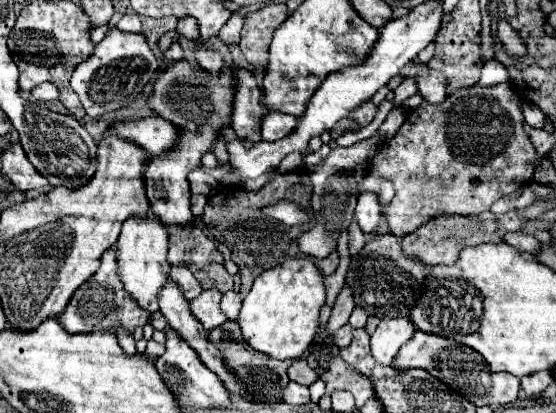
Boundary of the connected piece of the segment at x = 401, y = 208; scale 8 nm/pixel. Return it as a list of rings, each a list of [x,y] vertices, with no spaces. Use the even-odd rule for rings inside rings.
[[[484,88],[484,90],[472,90],[472,92],[456,92],[450,94],[442,104],[428,104],[422,102],[418,108],[410,110],[406,116],[406,122],[402,124],[402,128],[398,130],[398,134],[390,140],[384,142],[384,146],[378,148],[378,154],[372,158],[370,166],[368,166],[368,174],[374,178],[386,178],[394,184],[394,198],[390,204],[382,204],[382,214],[386,216],[386,224],[388,224],[388,234],[400,238],[406,234],[412,234],[416,228],[420,228],[422,224],[426,224],[428,220],[434,220],[438,216],[460,216],[460,214],[480,214],[484,210],[490,210],[490,206],[502,198],[512,194],[514,190],[522,188],[526,182],[532,180],[534,176],[534,158],[536,158],[536,150],[532,146],[532,142],[528,140],[526,132],[524,132],[524,116],[522,110],[518,106],[520,98],[516,98],[516,92],[512,88]]]

